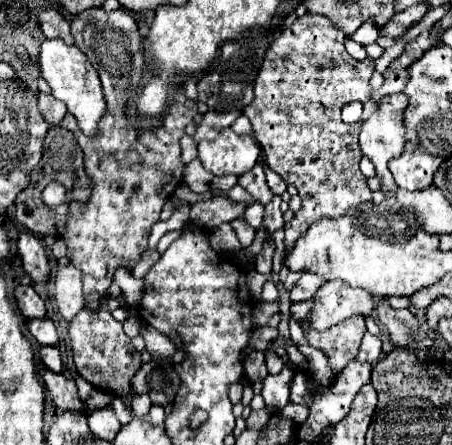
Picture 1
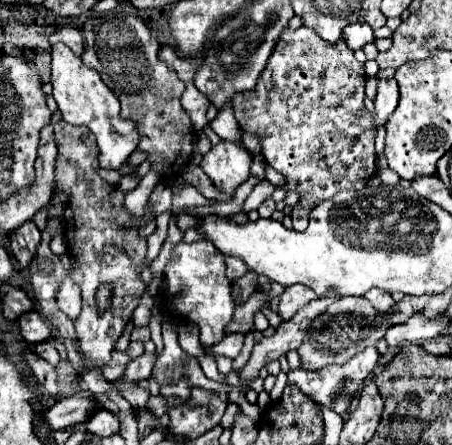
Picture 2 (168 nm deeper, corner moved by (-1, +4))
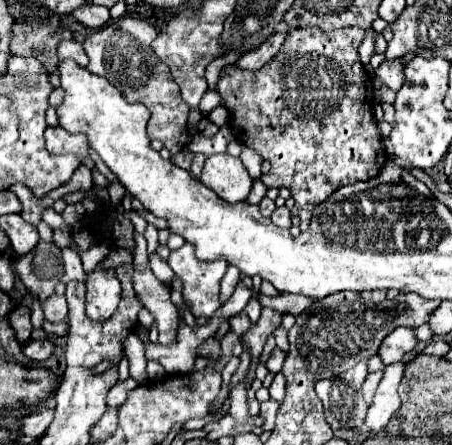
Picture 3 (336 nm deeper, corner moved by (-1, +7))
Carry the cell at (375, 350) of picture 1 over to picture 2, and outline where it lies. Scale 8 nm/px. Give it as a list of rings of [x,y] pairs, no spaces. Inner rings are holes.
[[[365,348],[363,352],[359,352],[357,356],[353,356],[347,364],[343,366],[329,366],[329,368],[323,368],[323,370],[291,370],[287,376],[289,376],[289,382],[291,384],[297,384],[301,388],[303,394],[311,396],[317,404],[329,408],[329,410],[337,410],[337,406],[331,406],[339,396],[343,396],[343,406],[339,406],[339,414],[341,416],[347,416],[349,412],[349,406],[351,406],[351,400],[355,396],[355,392],[359,390],[359,386],[371,376],[373,368],[377,366],[379,362],[379,354],[375,348]]]

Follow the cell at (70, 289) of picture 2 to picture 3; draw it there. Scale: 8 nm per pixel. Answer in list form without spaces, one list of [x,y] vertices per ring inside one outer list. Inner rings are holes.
[[[51,295],[47,301],[43,301],[43,313],[51,323],[59,323],[67,317],[69,307],[67,307],[65,295]]]

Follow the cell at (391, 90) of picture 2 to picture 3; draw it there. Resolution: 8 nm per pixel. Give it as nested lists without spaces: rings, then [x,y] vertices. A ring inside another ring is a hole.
[[[401,59],[395,61],[383,61],[377,69],[375,75],[381,79],[383,85],[387,85],[391,91],[397,91],[403,85],[403,63]]]

